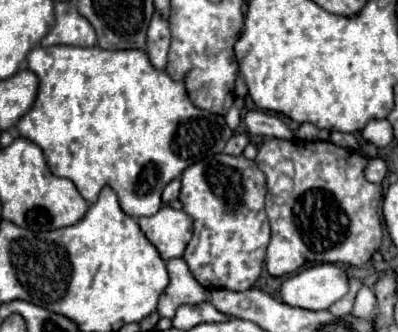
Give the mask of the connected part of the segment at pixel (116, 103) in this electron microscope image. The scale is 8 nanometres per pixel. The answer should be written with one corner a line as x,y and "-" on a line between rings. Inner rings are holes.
36,46
28,54
28,70
38,76
40,88
34,106
18,122
20,136
36,142
52,174
70,178
86,202
94,204
98,192
108,182
118,194
122,210
132,218
156,214
162,206
160,194
164,186
180,178
186,166
220,154
234,134
222,116
196,108
188,98
184,82
172,80
166,70
156,70
144,50

